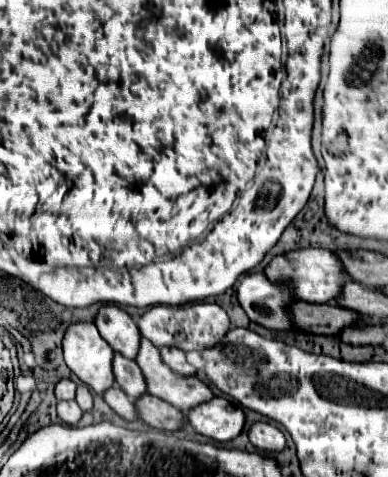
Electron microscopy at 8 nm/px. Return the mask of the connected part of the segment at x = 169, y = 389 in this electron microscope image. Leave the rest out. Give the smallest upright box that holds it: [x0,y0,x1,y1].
[137,339,215,411]

